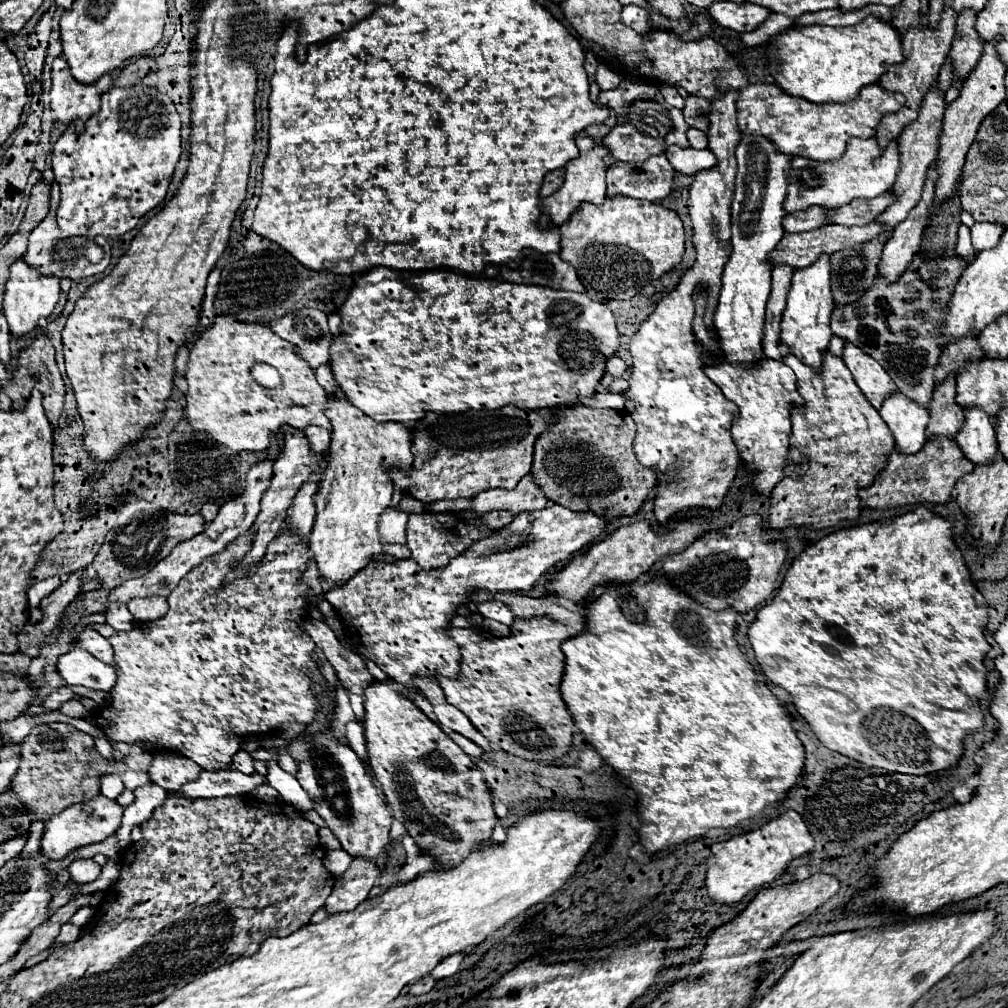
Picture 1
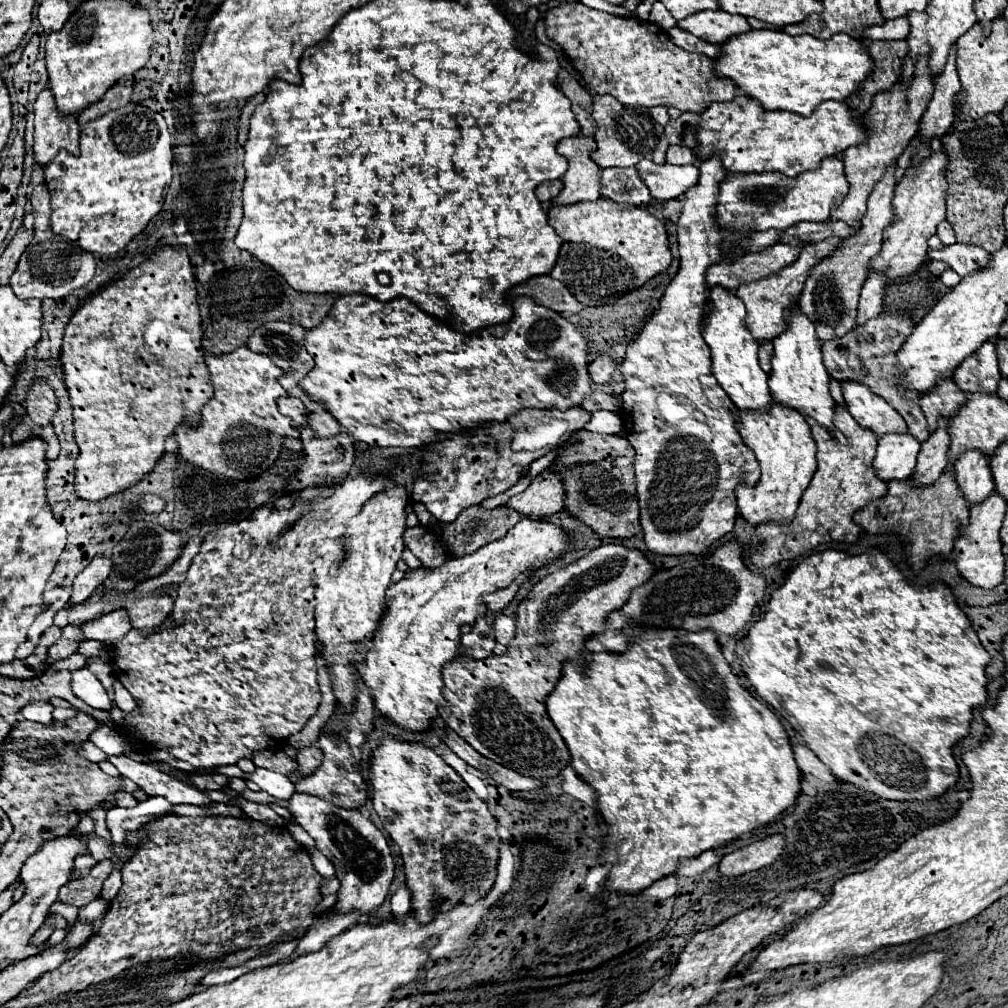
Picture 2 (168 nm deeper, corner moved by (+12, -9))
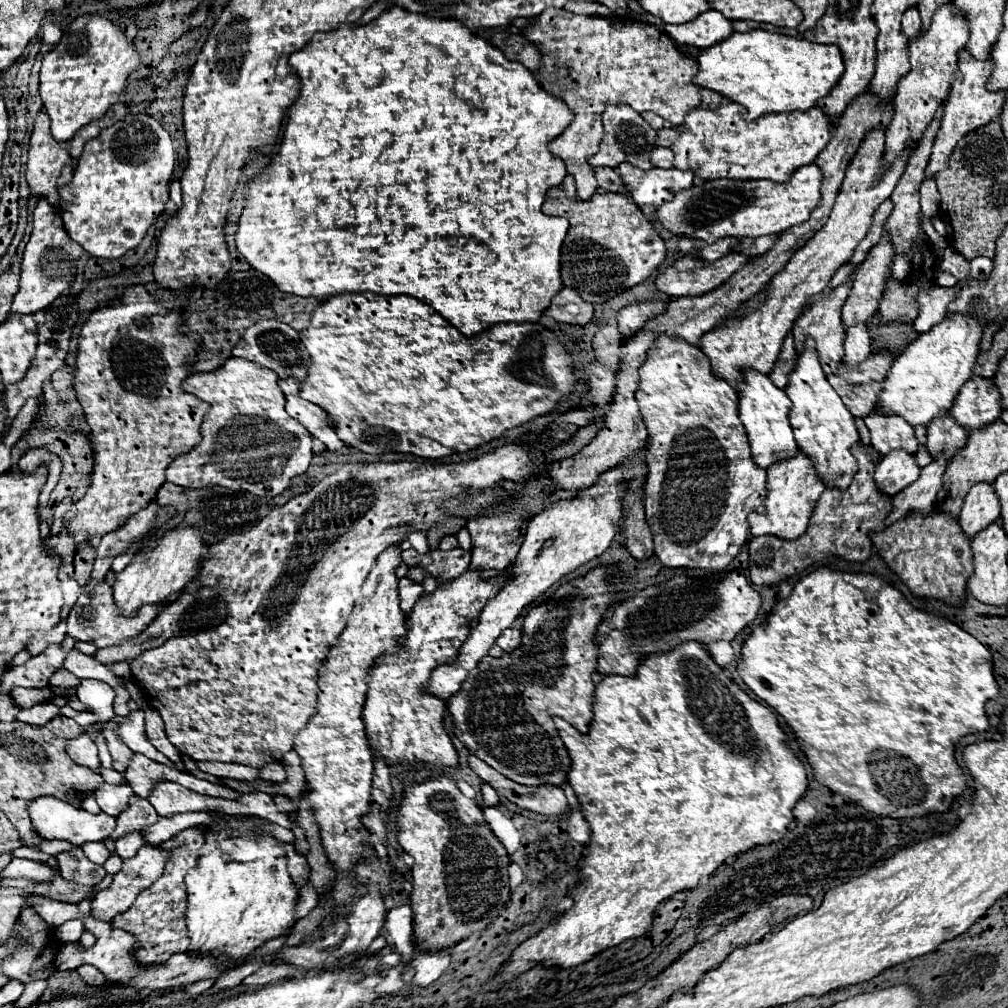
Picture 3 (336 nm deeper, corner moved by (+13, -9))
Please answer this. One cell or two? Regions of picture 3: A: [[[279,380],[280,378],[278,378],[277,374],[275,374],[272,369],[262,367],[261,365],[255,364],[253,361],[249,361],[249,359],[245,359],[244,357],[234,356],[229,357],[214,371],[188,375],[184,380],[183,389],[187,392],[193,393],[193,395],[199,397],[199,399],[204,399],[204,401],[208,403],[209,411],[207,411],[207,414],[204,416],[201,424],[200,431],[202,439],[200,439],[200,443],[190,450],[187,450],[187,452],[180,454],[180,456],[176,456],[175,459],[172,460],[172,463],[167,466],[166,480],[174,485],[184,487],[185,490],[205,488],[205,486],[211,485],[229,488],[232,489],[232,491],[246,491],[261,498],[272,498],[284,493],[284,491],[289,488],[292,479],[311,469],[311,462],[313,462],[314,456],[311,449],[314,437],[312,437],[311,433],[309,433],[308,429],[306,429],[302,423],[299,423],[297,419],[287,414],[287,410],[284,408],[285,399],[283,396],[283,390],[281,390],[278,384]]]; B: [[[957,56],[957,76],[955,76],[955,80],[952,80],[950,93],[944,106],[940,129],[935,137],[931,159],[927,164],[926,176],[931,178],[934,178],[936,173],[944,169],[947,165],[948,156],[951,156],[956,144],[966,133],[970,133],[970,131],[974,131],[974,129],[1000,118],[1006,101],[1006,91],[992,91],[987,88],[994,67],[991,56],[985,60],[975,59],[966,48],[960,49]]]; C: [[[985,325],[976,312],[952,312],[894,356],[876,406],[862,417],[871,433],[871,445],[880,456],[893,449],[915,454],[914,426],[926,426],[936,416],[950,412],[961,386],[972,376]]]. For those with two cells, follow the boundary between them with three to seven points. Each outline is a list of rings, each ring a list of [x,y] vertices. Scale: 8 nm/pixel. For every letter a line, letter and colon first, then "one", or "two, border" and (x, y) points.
A: one
B: one
C: two, border (876, 406), (885, 413), (902, 416), (913, 426)

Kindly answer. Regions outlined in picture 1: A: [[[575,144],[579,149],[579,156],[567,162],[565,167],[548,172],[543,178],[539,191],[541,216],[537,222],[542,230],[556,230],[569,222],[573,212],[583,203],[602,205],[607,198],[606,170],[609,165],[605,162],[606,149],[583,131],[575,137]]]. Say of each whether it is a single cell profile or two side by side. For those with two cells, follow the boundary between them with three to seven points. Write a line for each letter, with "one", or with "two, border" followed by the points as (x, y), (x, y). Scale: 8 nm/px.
A: two, border (565, 167), (562, 183), (553, 192), (541, 199)

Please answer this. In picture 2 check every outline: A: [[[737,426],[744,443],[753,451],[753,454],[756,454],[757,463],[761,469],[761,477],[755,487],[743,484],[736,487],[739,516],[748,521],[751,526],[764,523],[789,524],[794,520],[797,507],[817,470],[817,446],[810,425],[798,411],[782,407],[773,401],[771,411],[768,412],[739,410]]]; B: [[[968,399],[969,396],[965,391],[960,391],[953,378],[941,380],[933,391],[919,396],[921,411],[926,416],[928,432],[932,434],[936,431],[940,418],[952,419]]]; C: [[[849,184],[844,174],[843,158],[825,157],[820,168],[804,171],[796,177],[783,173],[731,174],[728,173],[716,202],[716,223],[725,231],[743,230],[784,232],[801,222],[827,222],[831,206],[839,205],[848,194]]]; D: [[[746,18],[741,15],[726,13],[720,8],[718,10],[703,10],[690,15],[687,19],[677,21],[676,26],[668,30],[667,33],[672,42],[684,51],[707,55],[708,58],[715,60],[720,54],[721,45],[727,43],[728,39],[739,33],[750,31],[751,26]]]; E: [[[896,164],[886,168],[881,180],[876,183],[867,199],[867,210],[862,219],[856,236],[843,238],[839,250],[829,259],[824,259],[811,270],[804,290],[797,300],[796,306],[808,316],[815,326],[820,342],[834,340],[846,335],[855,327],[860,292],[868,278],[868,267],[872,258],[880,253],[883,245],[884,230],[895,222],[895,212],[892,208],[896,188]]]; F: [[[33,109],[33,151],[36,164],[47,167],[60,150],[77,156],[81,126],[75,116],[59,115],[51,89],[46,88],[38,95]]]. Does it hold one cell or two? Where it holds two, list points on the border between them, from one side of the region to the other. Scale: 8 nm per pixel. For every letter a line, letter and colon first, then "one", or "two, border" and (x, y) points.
A: one
B: one
C: one
D: two, border (675, 26), (687, 30), (707, 42), (720, 45)
E: one
F: one

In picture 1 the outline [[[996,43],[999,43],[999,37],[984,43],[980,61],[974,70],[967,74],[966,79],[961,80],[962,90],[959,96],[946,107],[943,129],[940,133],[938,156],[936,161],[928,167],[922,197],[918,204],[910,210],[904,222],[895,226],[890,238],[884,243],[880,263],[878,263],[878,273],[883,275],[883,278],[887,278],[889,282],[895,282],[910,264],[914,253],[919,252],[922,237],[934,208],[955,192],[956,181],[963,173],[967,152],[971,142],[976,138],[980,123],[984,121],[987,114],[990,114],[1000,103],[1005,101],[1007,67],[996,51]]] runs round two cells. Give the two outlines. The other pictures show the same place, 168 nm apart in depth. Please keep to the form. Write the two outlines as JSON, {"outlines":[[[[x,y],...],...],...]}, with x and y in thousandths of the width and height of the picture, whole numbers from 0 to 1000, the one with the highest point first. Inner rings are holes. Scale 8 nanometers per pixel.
{"outlines":[[[[991,37],[976,43],[972,61],[968,63],[966,69],[959,73],[958,78],[953,79],[954,89],[951,95],[938,106],[929,158],[932,164],[932,177],[929,180],[929,204],[947,190],[948,180],[955,172],[959,151],[963,141],[968,137],[972,122],[976,120],[979,113],[982,113],[992,102],[997,100],[999,66],[990,55],[990,51],[988,51],[988,43],[991,43]]],[[[930,160],[924,162],[921,166],[920,173],[917,178],[917,187],[915,189],[915,195],[913,199],[905,208],[903,208],[901,215],[898,216],[897,220],[893,220],[888,224],[887,229],[881,236],[881,239],[877,241],[876,250],[874,252],[873,261],[871,261],[871,271],[876,273],[876,276],[880,276],[882,280],[888,280],[893,275],[893,272],[897,271],[897,268],[903,262],[907,251],[912,250],[913,241],[918,227],[922,222],[922,215],[925,209],[929,205],[928,194],[929,194],[929,180],[932,177],[932,164]]]]}

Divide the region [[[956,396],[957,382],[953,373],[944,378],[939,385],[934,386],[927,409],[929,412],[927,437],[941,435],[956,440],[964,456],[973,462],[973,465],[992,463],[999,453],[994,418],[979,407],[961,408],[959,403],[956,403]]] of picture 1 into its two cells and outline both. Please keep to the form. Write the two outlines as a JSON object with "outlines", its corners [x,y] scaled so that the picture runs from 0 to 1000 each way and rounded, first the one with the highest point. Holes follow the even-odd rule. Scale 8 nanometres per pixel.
{"outlines":[[[[943,370],[937,378],[928,382],[922,400],[922,420],[920,434],[934,432],[947,435],[956,418],[955,405],[948,400],[949,379],[947,371]]],[[[959,404],[955,409],[954,424],[945,436],[965,461],[984,459],[991,449],[986,415],[971,404]]]]}

